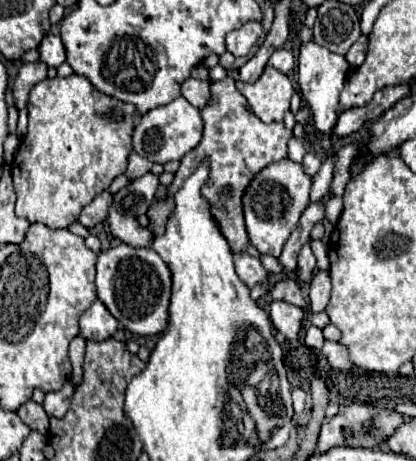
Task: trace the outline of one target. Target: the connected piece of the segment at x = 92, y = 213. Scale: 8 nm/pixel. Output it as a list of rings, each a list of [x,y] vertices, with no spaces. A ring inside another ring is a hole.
[[[102,192],[98,194],[90,204],[86,204],[78,216],[78,222],[84,226],[84,228],[94,228],[96,224],[104,222],[106,220],[106,214],[108,214],[108,206],[112,204],[112,194],[108,192]]]

